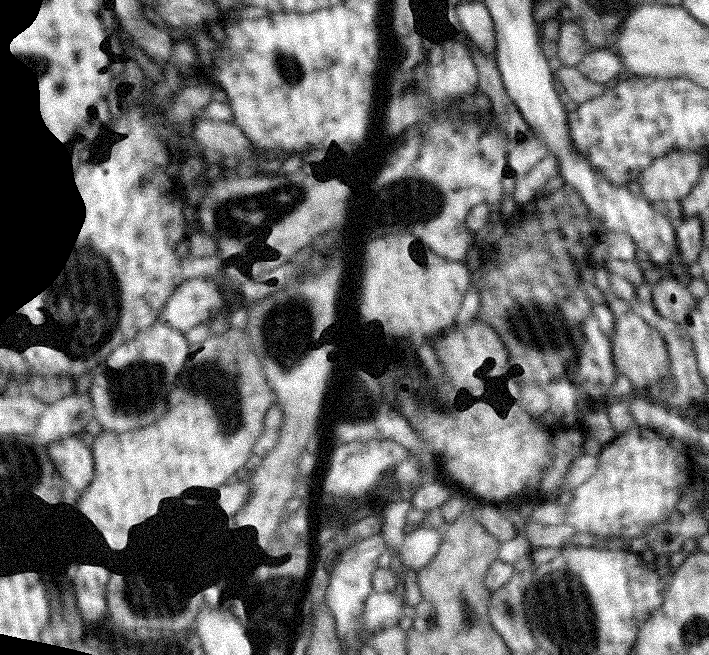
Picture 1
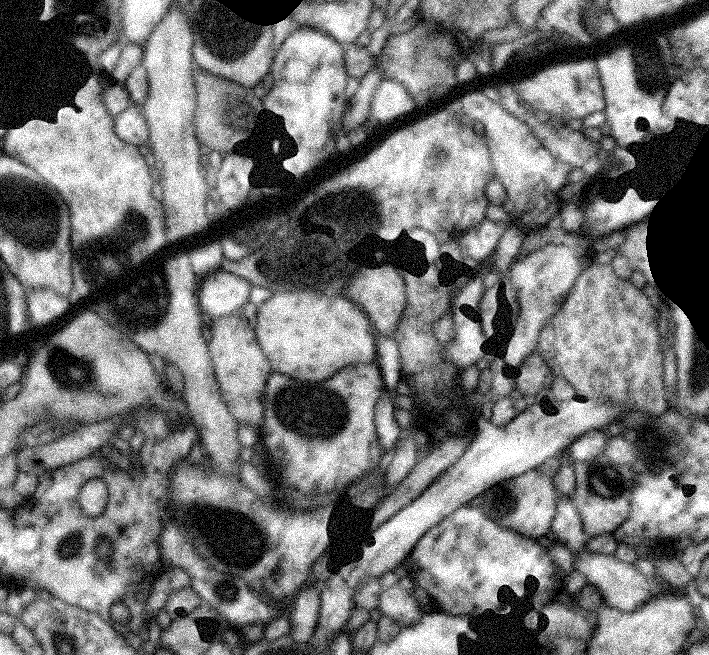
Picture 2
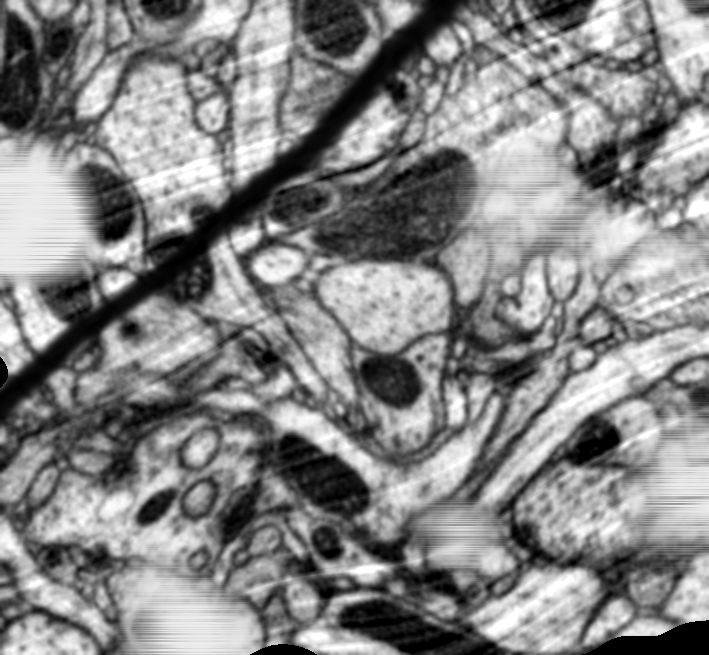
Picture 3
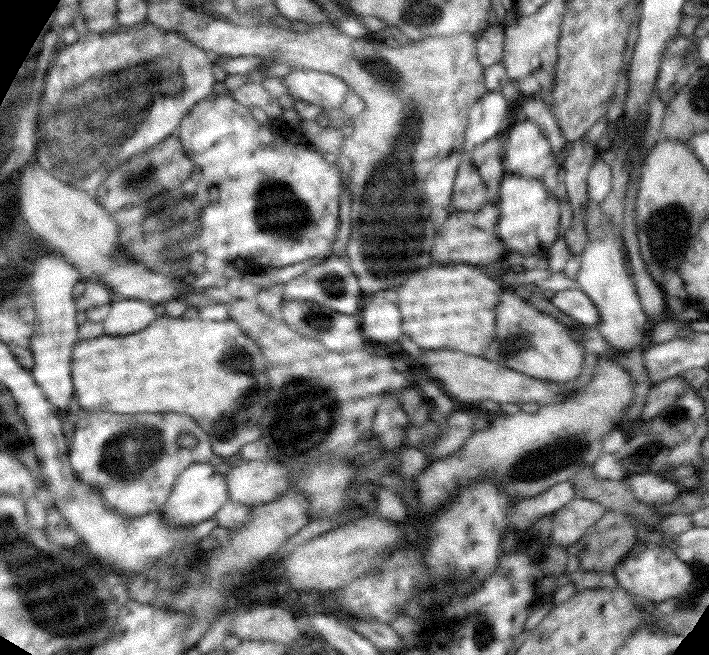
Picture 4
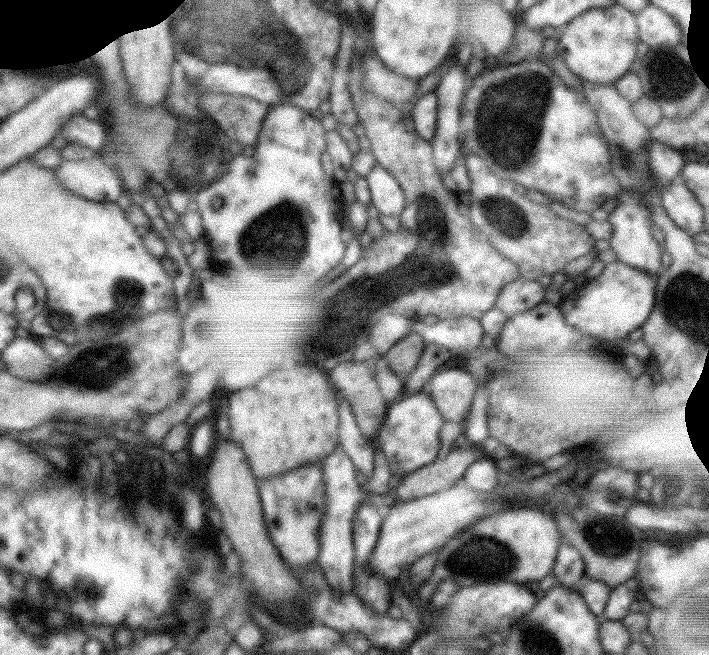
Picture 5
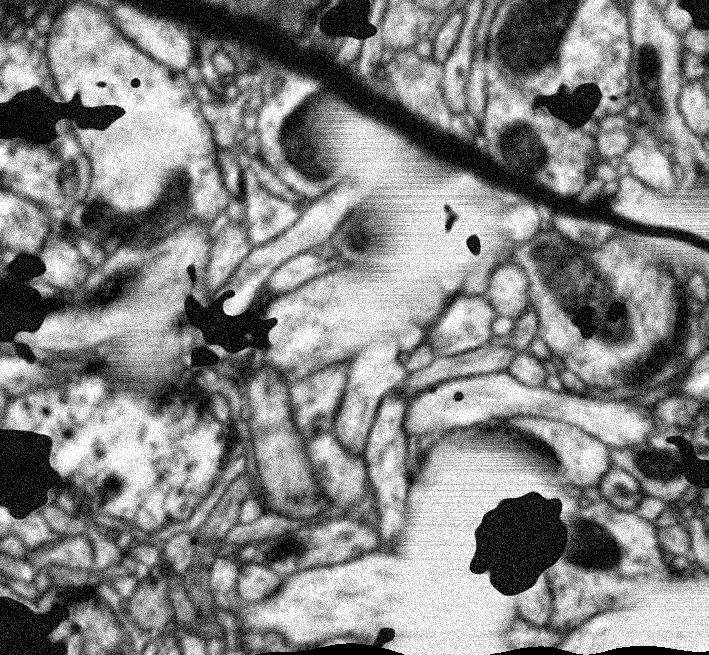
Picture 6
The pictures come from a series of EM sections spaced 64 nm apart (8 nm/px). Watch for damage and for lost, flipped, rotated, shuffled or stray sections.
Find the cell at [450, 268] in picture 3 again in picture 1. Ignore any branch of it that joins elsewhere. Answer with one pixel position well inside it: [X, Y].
[473, 354]

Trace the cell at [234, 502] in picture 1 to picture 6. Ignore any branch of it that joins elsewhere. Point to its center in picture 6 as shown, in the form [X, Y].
[162, 38]

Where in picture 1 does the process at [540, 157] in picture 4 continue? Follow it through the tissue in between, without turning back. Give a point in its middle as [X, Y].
[641, 356]

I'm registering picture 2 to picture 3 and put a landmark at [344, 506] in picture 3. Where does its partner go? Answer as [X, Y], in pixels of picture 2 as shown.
[245, 560]

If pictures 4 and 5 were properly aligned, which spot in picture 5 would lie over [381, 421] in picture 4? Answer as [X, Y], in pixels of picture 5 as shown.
[141, 427]

